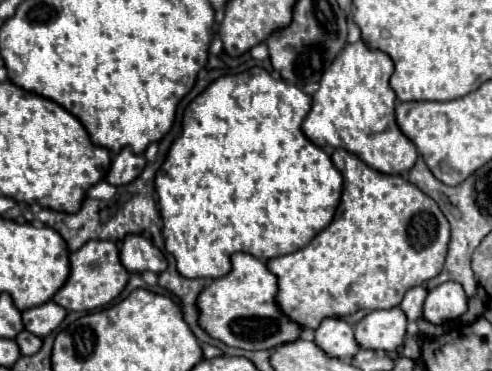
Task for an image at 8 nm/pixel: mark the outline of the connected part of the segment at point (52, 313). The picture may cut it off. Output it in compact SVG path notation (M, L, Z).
M52 300L46 302L46 304L40 304L36 308L30 308L30 310L24 310L22 312L22 320L24 320L24 326L28 332L44 338L48 336L50 332L54 332L62 320L66 318L66 310L64 308L58 308L58 304L54 304Z

